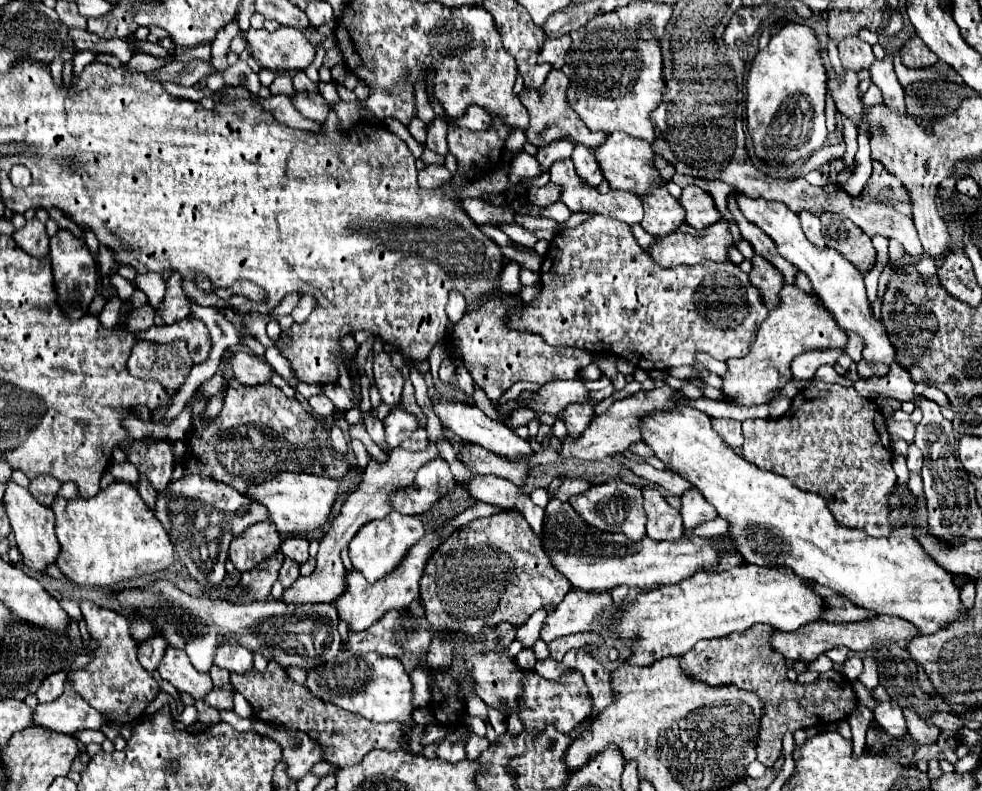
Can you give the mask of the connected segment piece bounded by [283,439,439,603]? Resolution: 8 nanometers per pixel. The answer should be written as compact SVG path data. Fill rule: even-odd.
M429 439L429 445L425 451L405 451L405 449L397 447L389 453L387 463L377 463L371 459L363 473L363 481L361 481L359 489L349 495L347 503L341 507L341 513L331 521L329 531L323 535L319 553L317 553L315 571L309 577L299 577L291 589L285 589L283 601L287 601L287 603L333 603L343 593L343 581L347 575L347 569L343 567L343 561L339 557L341 549L347 547L347 543L355 537L355 533L365 523L369 523L373 519L383 519L385 515L389 515L391 505L387 503L387 495L395 493L399 487L409 487L413 483L419 467L423 467L425 463L429 463L431 459L437 459L437 457L439 457L437 441Z

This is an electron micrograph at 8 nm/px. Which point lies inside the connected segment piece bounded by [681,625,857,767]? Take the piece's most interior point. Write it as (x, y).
(745, 660)

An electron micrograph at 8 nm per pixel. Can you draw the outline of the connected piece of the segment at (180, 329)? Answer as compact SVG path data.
M187 317L183 321L177 321L173 325L163 327L149 327L135 337L137 341L175 341L185 339L187 347L191 351L191 357L195 363L203 363L209 357L211 351L211 337L203 321L195 317Z

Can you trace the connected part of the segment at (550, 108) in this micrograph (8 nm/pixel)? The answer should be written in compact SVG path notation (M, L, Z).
M551 69L551 73L547 75L545 83L541 89L535 89L535 91L527 91L523 89L521 95L519 95L523 107L529 111L529 129L525 131L527 135L527 143L533 143L537 147L545 147L553 141L559 141L559 139L571 139L575 145L587 145L587 147L597 147L599 143L603 143L603 139L607 135L603 135L601 131L599 133L593 133L585 127L585 123L575 115L575 111L571 111L571 107L567 107L567 77L561 73L561 71L555 71Z

